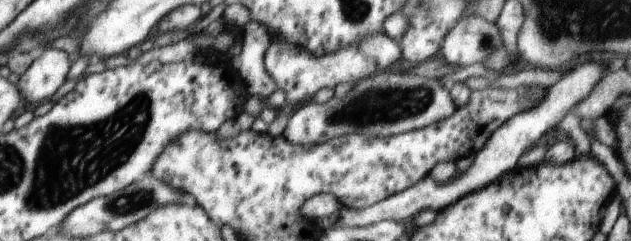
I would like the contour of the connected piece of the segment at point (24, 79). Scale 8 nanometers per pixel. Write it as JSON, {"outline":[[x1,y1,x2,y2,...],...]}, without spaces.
{"outline":[[45,49,35,56,26,72,18,76,16,84,28,98,28,104,42,104,64,84,71,66,70,56,64,50]]}

